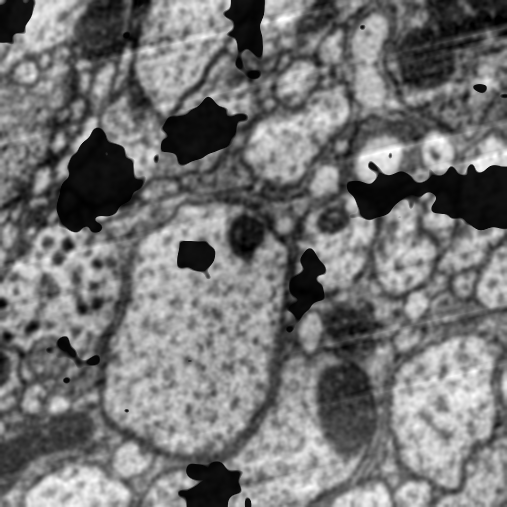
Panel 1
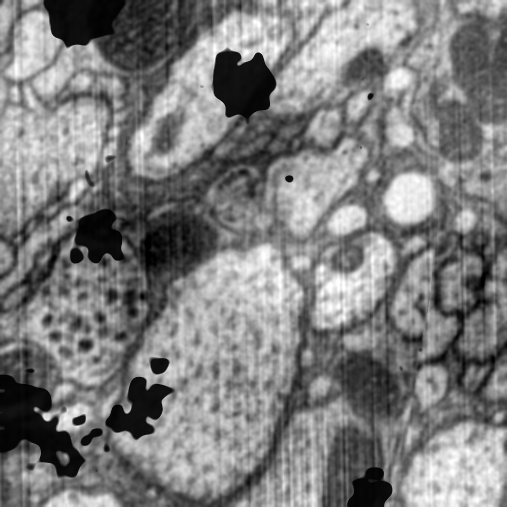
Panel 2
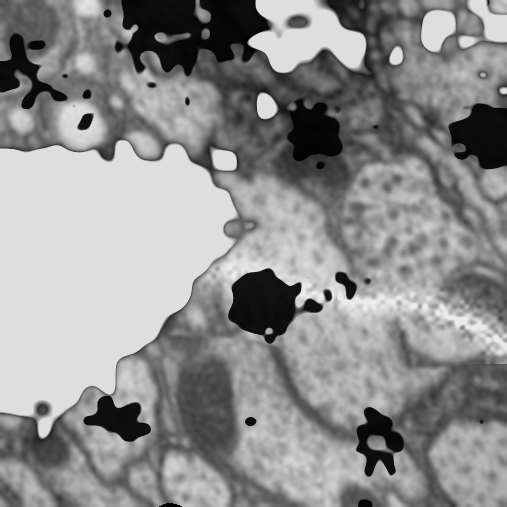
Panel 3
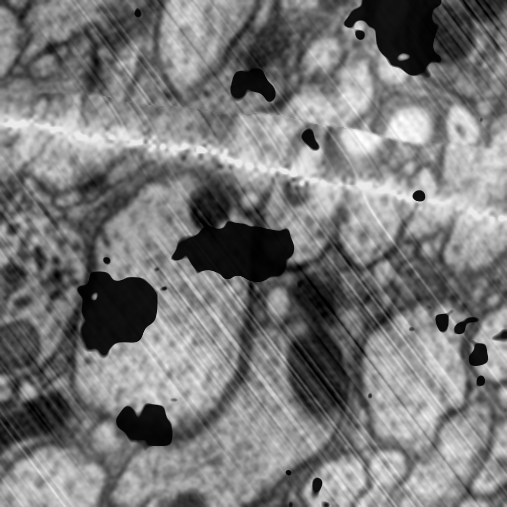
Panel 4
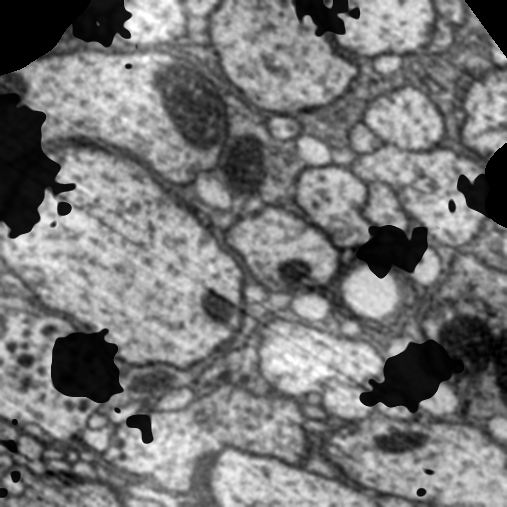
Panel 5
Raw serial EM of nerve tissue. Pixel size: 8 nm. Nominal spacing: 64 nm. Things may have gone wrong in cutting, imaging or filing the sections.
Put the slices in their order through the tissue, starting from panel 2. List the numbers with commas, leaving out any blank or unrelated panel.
2, 3, 5, 1, 4

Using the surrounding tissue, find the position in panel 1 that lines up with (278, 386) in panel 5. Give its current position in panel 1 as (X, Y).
(248, 139)

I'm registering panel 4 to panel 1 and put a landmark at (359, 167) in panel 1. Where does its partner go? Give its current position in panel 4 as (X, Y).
(341, 145)

